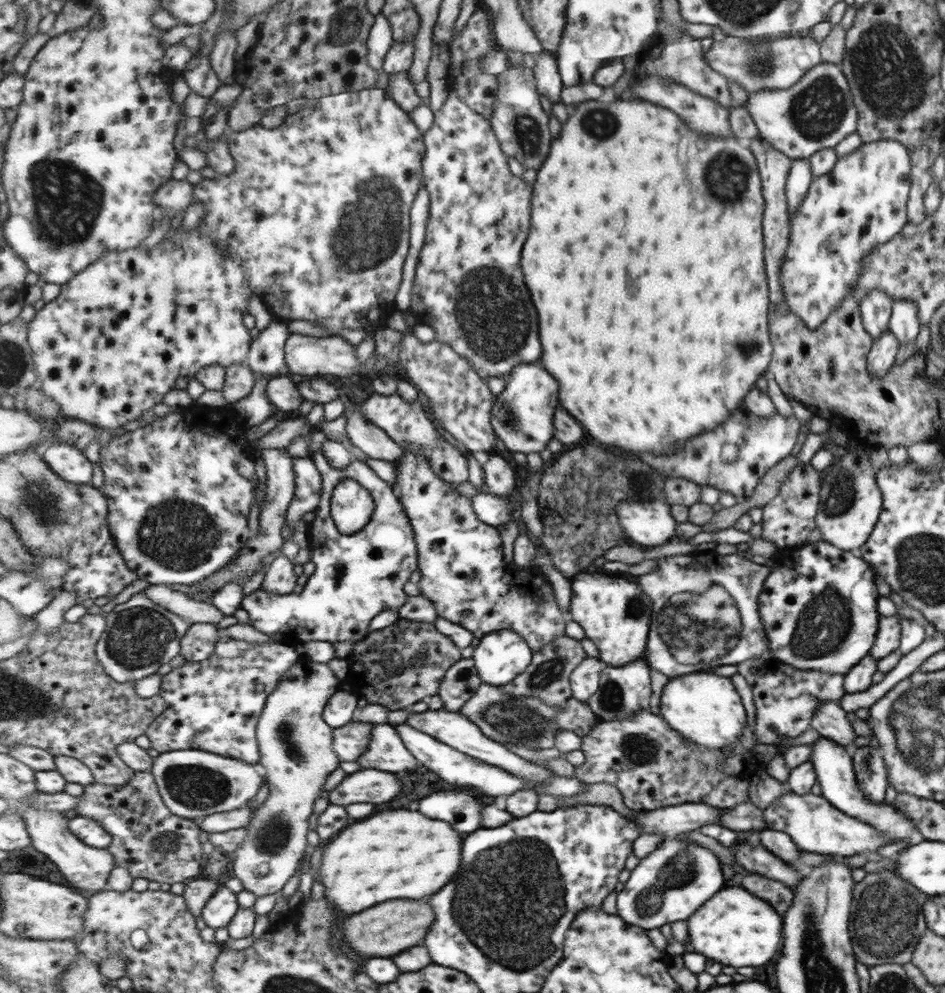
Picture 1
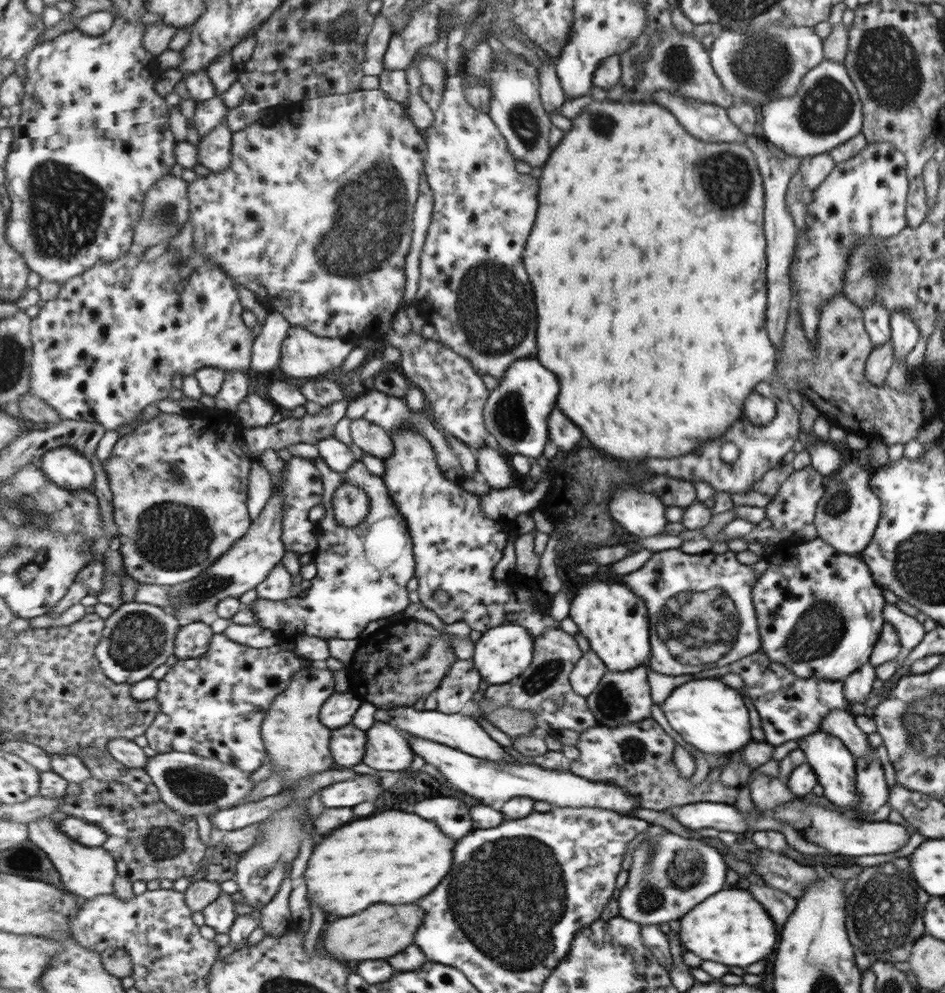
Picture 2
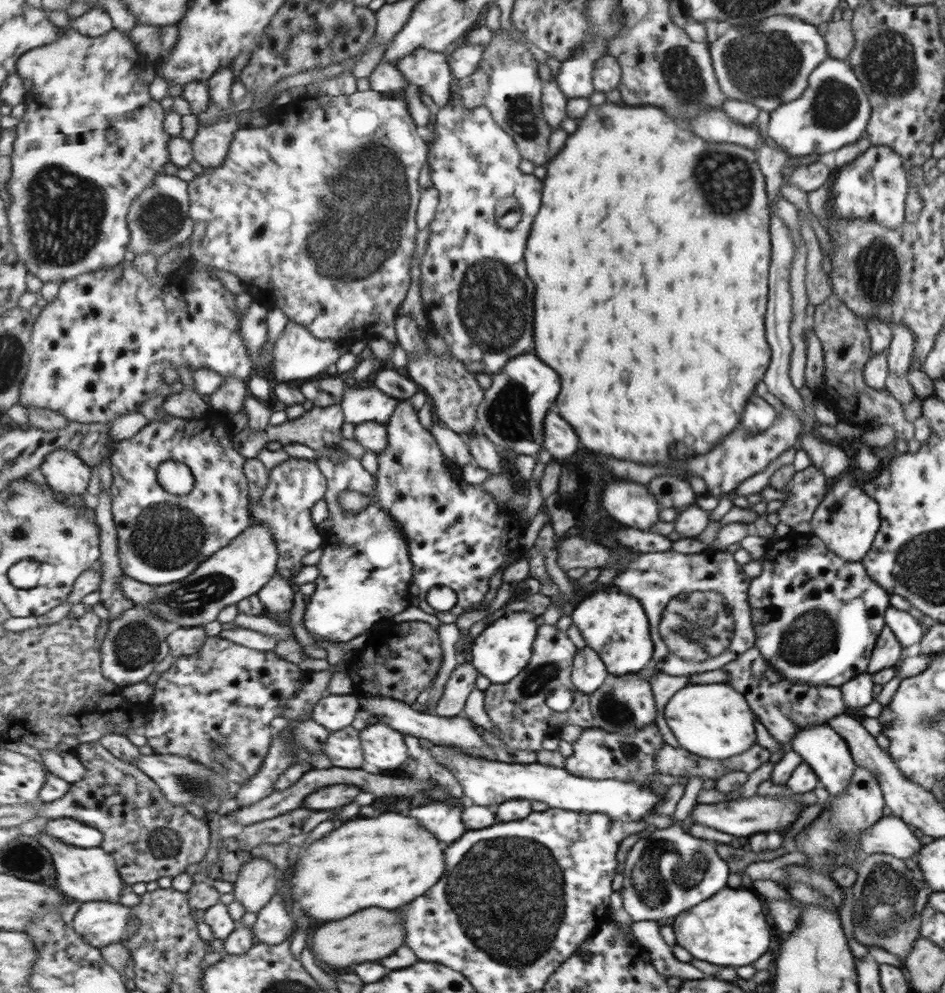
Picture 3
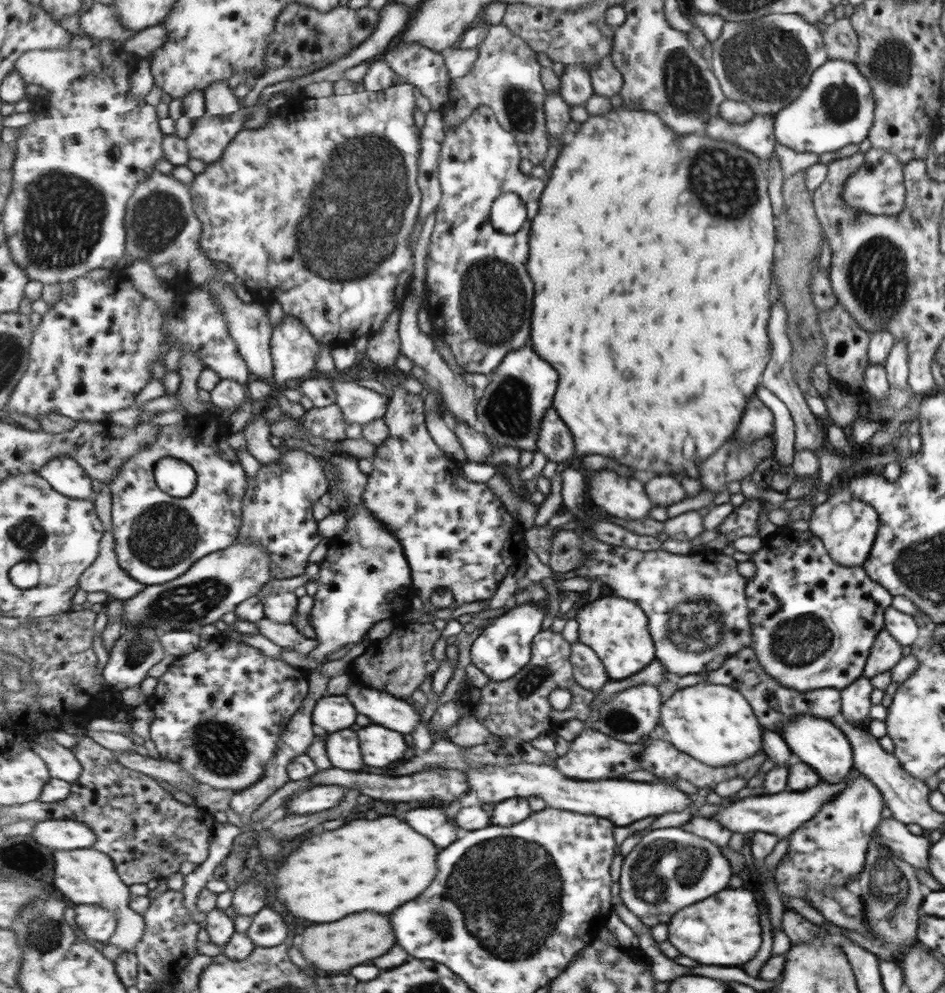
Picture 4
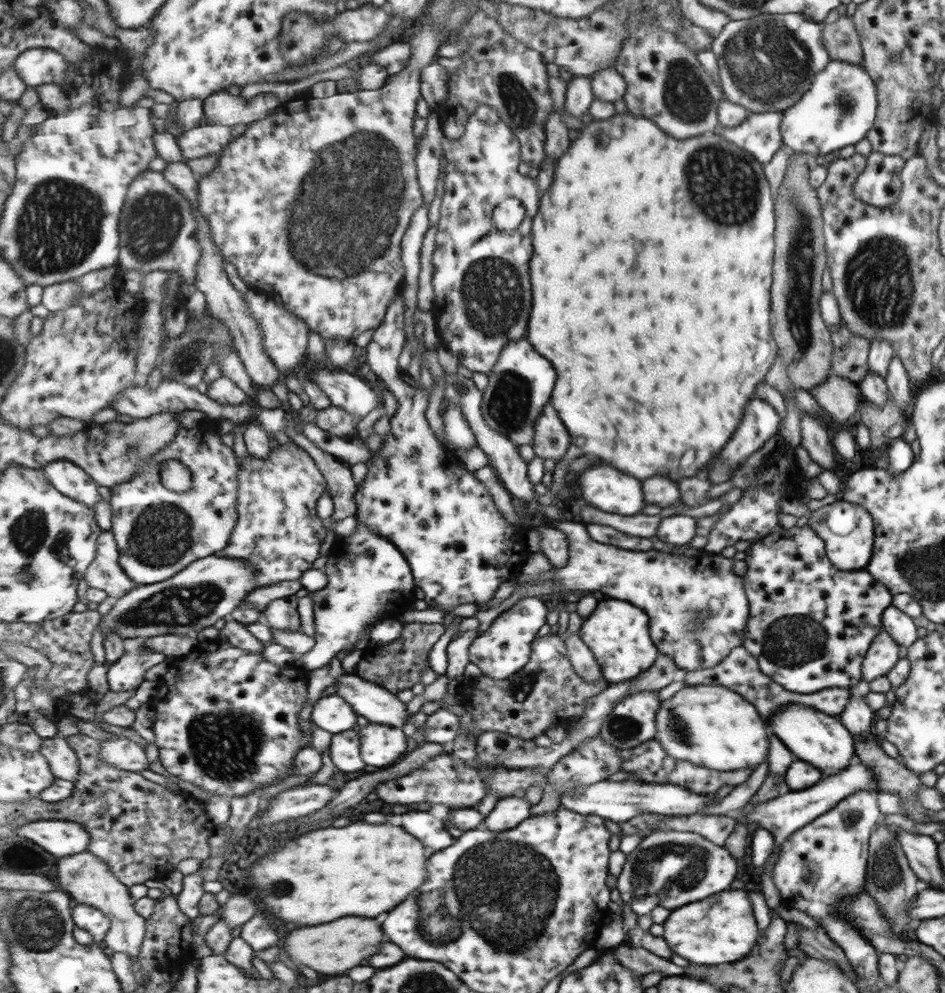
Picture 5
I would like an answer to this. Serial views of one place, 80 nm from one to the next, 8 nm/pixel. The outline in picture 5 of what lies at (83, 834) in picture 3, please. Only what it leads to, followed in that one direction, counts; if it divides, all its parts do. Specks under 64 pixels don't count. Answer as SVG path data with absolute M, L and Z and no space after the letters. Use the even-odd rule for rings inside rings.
M38 820L17 827L13 834L35 842L59 859L88 851L92 839L82 824L67 820Z

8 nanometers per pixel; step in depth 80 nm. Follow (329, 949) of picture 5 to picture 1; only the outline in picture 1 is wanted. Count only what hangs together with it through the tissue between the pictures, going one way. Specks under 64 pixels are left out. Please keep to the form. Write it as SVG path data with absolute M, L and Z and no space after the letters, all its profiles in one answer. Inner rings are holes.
M395 900L387 904L377 904L371 912L359 912L343 922L343 942L347 942L357 954L369 958L387 958L401 954L403 950L417 946L431 924L435 922L433 908L423 900Z

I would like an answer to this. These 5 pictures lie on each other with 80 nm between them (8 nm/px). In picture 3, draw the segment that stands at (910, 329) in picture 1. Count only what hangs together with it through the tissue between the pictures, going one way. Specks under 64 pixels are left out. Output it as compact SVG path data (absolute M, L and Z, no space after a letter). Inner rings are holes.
M892 324L892 339L886 350L889 370L895 375L908 373L910 357L913 352L914 338L911 331L902 324Z

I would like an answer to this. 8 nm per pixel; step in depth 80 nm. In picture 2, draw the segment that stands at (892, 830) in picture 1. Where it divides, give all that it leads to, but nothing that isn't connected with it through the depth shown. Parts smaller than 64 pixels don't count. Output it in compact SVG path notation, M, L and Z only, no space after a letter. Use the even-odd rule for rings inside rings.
M819 732L802 736L799 739L797 749L803 751L806 763L813 769L817 784L823 789L822 796L827 798L829 802L835 806L843 806L843 808L858 809L858 792L853 790L853 758L845 745L842 744L835 735L827 734L827 732Z

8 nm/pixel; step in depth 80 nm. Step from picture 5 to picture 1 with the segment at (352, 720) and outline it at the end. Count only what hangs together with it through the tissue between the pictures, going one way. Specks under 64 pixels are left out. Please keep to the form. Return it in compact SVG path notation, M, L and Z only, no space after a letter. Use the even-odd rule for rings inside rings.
M343 686L327 703L323 718L333 729L343 727L353 720L353 716L357 716L355 712L359 701L360 698L357 695Z

